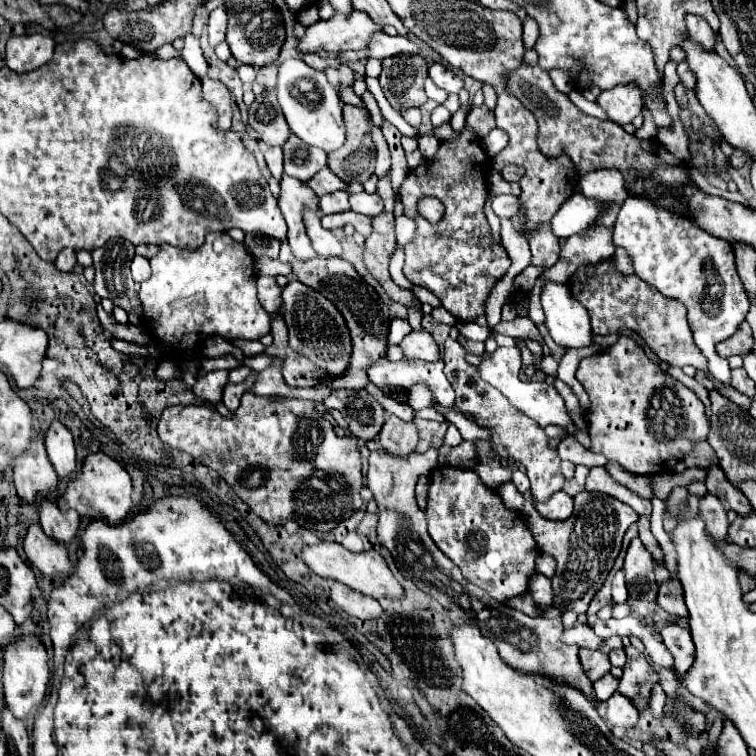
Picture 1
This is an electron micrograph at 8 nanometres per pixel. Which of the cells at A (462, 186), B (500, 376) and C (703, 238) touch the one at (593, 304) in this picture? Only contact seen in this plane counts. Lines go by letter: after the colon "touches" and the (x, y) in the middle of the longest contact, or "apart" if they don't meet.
A: apart
B: apart
C: touches (686, 316)

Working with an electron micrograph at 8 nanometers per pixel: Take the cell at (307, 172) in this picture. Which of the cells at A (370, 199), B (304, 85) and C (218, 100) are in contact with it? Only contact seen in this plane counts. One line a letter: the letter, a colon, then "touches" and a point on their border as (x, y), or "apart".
A: apart
B: touches (309, 144)
C: apart

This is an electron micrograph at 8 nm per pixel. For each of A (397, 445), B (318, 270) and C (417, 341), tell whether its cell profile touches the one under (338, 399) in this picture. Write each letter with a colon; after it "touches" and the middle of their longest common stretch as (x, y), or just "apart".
A: touches (380, 430)
B: touches (350, 388)
C: apart

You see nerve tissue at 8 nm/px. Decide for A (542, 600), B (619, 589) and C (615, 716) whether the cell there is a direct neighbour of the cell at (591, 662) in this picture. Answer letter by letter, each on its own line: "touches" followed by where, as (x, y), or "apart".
A: apart
B: apart
C: apart

